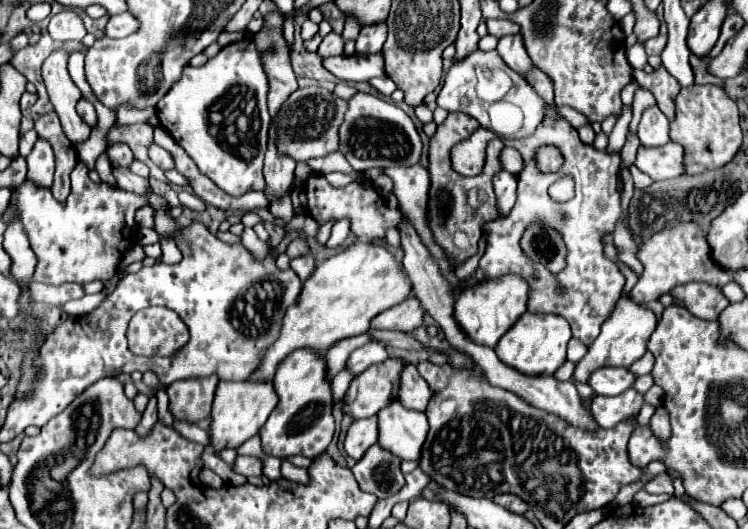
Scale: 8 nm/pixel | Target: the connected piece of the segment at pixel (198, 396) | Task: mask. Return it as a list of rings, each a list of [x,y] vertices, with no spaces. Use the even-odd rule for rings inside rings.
[[[201,378],[169,384],[167,392],[173,416],[187,422],[197,422],[209,416],[217,382],[217,378]]]

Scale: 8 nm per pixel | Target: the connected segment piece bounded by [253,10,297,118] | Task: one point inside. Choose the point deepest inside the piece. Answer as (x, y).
(273, 48)

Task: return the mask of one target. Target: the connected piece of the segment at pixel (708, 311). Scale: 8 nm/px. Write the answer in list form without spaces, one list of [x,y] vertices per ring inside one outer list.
[[[687,284],[675,288],[671,294],[675,296],[675,304],[685,306],[691,314],[703,320],[717,320],[721,310],[729,304],[721,288],[711,284]]]

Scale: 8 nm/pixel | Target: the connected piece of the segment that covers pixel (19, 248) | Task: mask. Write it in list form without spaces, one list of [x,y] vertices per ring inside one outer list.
[[[13,220],[7,230],[5,230],[5,240],[3,240],[3,248],[7,250],[7,254],[13,260],[11,272],[15,274],[17,280],[31,280],[33,270],[35,270],[35,254],[31,252],[31,246],[27,242],[27,236],[23,234],[23,228],[17,220]]]

